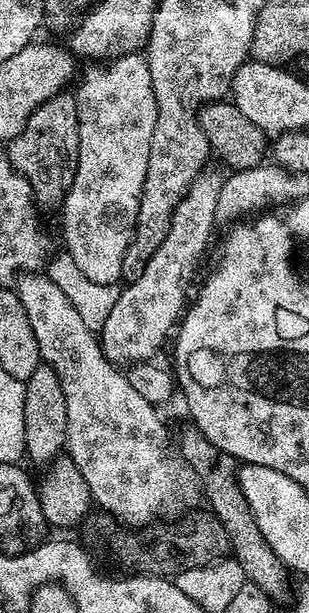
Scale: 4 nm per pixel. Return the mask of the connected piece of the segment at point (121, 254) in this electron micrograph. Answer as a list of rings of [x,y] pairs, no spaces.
[[[136,52],[125,54],[121,57],[106,61],[104,64],[93,64],[93,67],[85,74],[85,79],[77,86],[75,93],[75,109],[77,112],[77,124],[75,127],[75,138],[77,134],[77,150],[75,146],[75,158],[77,154],[77,167],[71,170],[71,177],[67,182],[67,189],[63,199],[61,210],[61,234],[65,237],[64,253],[75,260],[79,272],[87,276],[87,280],[95,280],[95,284],[114,285],[120,283],[123,278],[123,260],[129,247],[129,243],[135,237],[135,227],[137,224],[137,209],[141,206],[141,189],[144,184],[144,176],[147,175],[147,161],[145,153],[148,150],[149,131],[153,130],[156,120],[157,101],[155,92],[151,84],[151,68],[148,57],[144,53]]]

